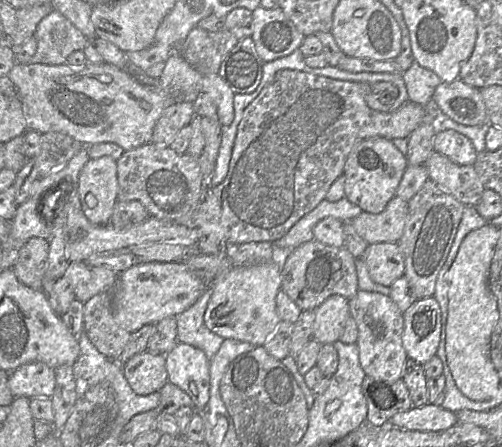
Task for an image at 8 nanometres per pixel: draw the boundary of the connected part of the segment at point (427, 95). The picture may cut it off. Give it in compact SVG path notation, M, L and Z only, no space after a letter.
M415 60L402 76L408 92L408 101L424 107L433 106L433 94L436 87L442 83L433 71L420 66Z

